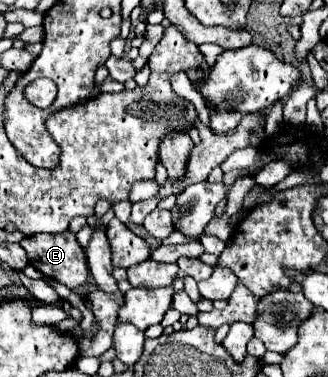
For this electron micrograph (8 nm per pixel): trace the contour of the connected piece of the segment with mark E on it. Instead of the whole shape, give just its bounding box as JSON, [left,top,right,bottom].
[19,230,87,288]

